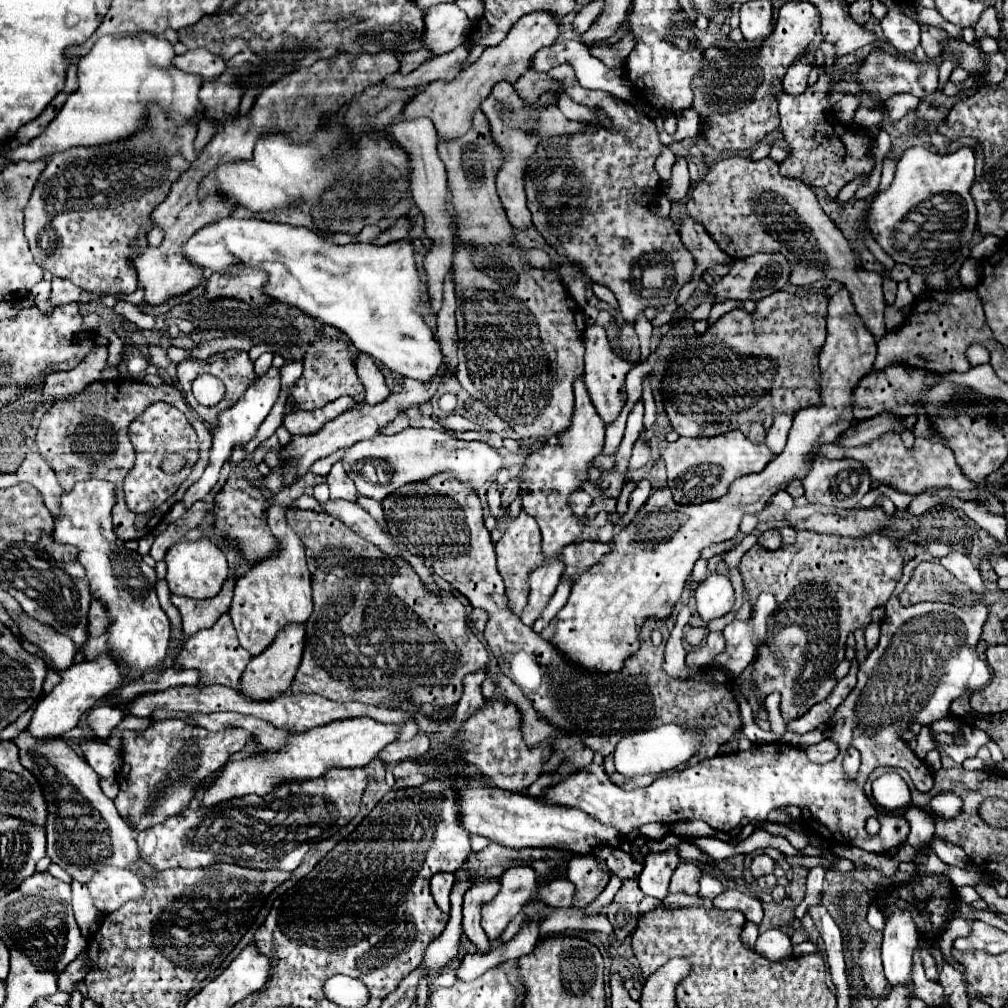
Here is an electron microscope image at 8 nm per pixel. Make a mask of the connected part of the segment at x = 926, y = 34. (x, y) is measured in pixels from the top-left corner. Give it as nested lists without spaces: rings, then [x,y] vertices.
[[[921,26],[921,46],[929,58],[939,58],[943,54],[943,48],[939,48],[939,36],[945,36],[943,28]]]

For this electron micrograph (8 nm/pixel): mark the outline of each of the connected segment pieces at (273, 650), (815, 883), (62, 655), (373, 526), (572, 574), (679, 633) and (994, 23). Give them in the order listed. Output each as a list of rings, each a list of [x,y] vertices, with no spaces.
[[[289,624],[285,630],[281,630],[279,636],[275,638],[275,642],[267,650],[263,650],[263,654],[251,658],[251,662],[247,664],[247,668],[241,676],[239,690],[249,700],[267,700],[267,696],[279,696],[279,692],[287,692],[295,678],[297,666],[301,662],[303,640],[305,640],[305,628],[299,624]]]
[[[815,866],[809,870],[807,876],[807,896],[795,909],[795,917],[801,920],[809,906],[819,906],[821,904],[821,894],[823,894],[823,878],[825,878],[827,868],[825,866]]]
[[[23,616],[23,620],[19,620],[19,626],[23,630],[23,636],[29,642],[37,644],[45,654],[49,654],[53,664],[59,670],[67,670],[73,664],[75,644],[71,642],[69,636],[51,630],[49,626],[45,626],[45,624],[29,618],[29,616]]]
[[[337,500],[337,502],[323,504],[323,508],[327,514],[339,518],[343,524],[347,524],[353,532],[357,532],[359,536],[363,536],[365,540],[375,544],[379,550],[387,552],[387,556],[391,556],[391,558],[403,556],[397,542],[391,538],[391,534],[381,530],[381,526],[359,504]]]
[[[583,540],[583,542],[573,542],[567,548],[563,548],[563,562],[565,562],[565,572],[563,578],[569,578],[571,582],[577,582],[579,576],[599,564],[603,556],[611,550],[611,542],[603,544],[599,540]]]
[[[683,608],[677,616],[677,624],[671,632],[671,638],[667,642],[667,648],[665,648],[665,660],[663,660],[663,670],[673,676],[673,678],[695,678],[699,672],[697,670],[691,670],[687,668],[685,664],[685,648],[683,648],[683,626],[689,622],[691,618],[691,612],[689,608]]]
[[[993,6],[987,8],[987,12],[983,12],[979,22],[975,24],[975,34],[977,34],[977,40],[981,40],[983,36],[999,38],[999,20],[997,20],[997,12]]]

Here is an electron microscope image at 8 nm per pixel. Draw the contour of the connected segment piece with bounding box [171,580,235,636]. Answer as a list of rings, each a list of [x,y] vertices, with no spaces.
[[[227,580],[221,592],[209,600],[193,600],[193,598],[171,594],[171,602],[181,612],[185,636],[193,636],[203,628],[211,628],[215,620],[219,620],[225,612],[229,612],[231,598],[233,598],[233,584],[235,580]]]

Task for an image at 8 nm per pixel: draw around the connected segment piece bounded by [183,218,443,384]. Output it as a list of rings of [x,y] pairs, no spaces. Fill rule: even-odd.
[[[225,218],[201,228],[183,246],[183,252],[191,262],[203,266],[209,272],[225,272],[227,268],[239,262],[245,266],[267,270],[269,284],[265,286],[265,292],[271,298],[283,304],[297,306],[305,314],[339,328],[351,338],[353,346],[359,352],[369,354],[371,358],[383,362],[391,372],[397,372],[403,378],[413,378],[417,382],[427,384],[435,378],[435,372],[439,372],[443,364],[439,342],[435,340],[429,326],[423,322],[419,314],[419,296],[421,296],[419,276],[413,260],[413,244],[407,238],[387,246],[371,246],[371,244],[339,246],[333,242],[319,240],[307,228],[265,222],[259,218],[249,220]],[[403,338],[411,338],[411,344],[403,344]]]

